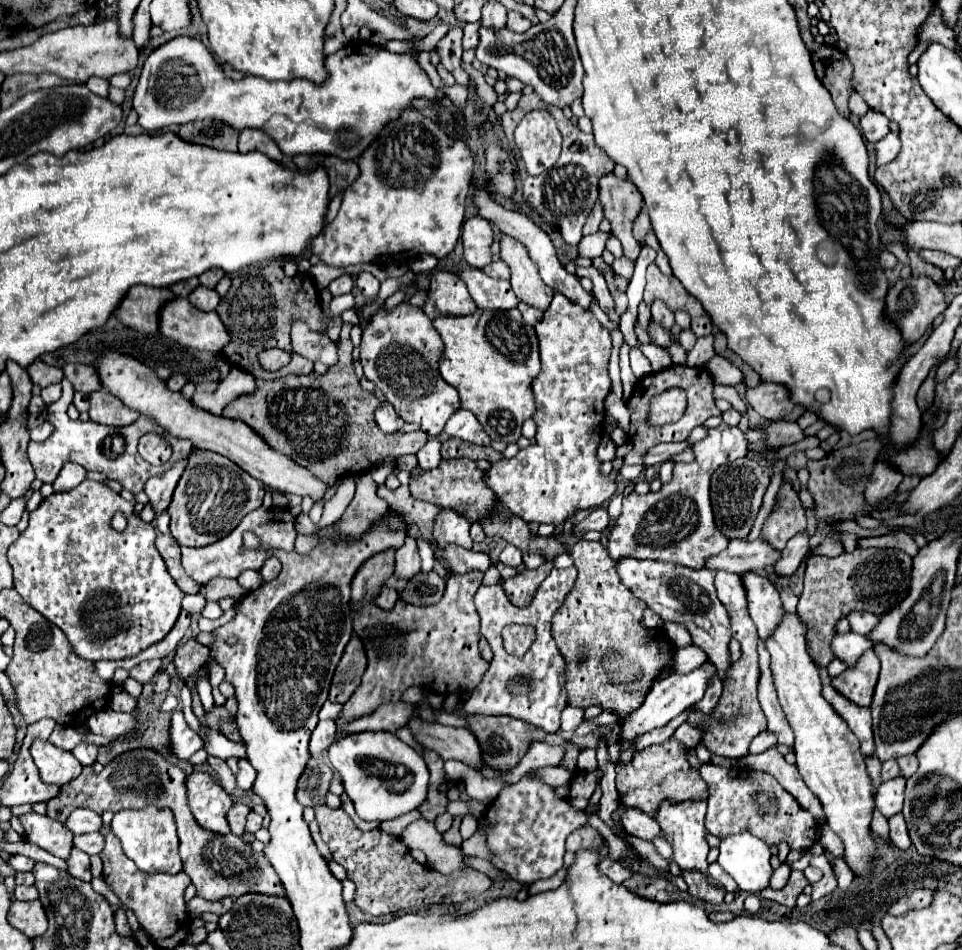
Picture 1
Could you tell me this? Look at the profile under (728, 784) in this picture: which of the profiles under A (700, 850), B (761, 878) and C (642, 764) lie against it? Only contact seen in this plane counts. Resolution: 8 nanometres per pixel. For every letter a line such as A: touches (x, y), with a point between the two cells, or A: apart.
A: touches (705, 816)
B: touches (749, 833)
C: touches (704, 782)

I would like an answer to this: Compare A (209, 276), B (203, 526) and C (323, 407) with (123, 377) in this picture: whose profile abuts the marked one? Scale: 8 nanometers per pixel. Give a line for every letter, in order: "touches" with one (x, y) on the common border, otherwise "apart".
A: apart
B: touches (233, 463)
C: touches (276, 449)

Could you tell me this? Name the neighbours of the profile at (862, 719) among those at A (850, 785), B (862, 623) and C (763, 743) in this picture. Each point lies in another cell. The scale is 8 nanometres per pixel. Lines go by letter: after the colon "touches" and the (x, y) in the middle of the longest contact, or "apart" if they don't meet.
A: touches (844, 720)
B: apart
C: apart

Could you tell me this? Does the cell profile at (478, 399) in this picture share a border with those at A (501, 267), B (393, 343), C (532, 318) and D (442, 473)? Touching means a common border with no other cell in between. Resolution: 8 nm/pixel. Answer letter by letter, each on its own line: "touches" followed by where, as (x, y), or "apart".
A: apart
B: touches (439, 362)
C: touches (523, 318)
D: apart

